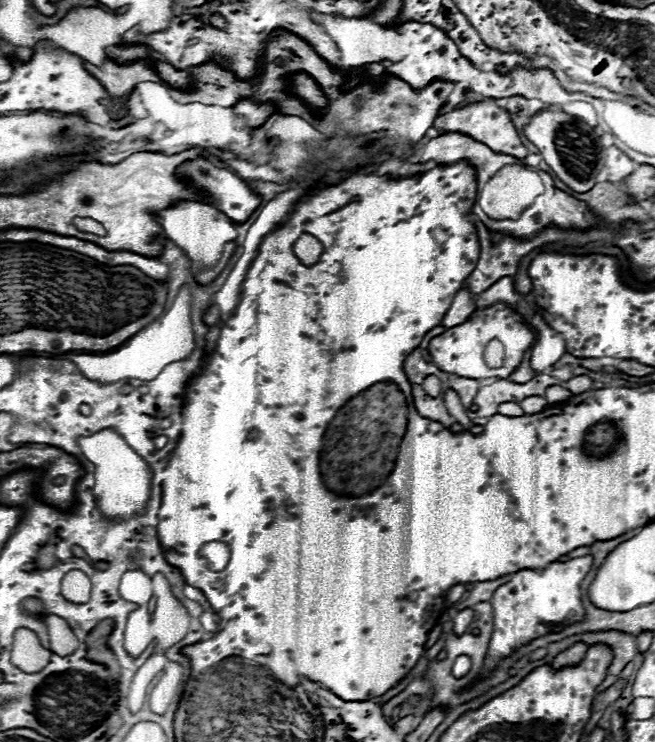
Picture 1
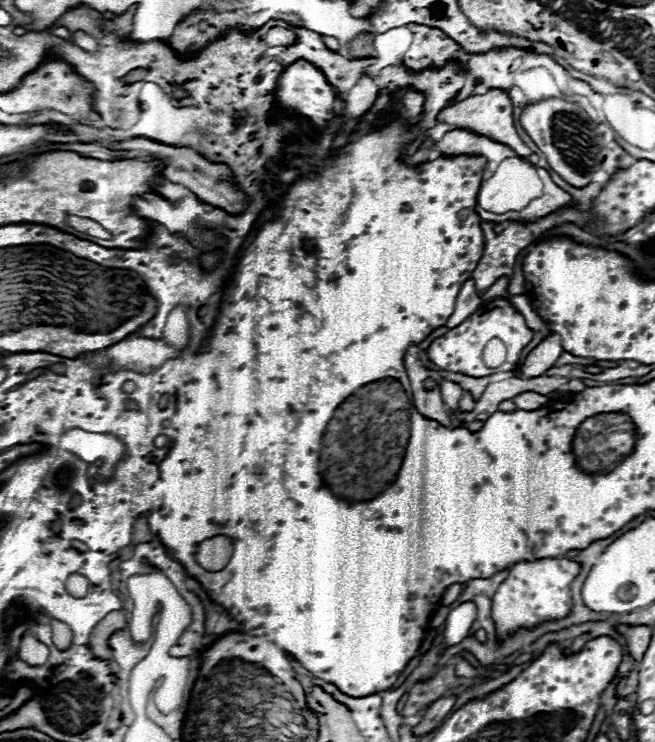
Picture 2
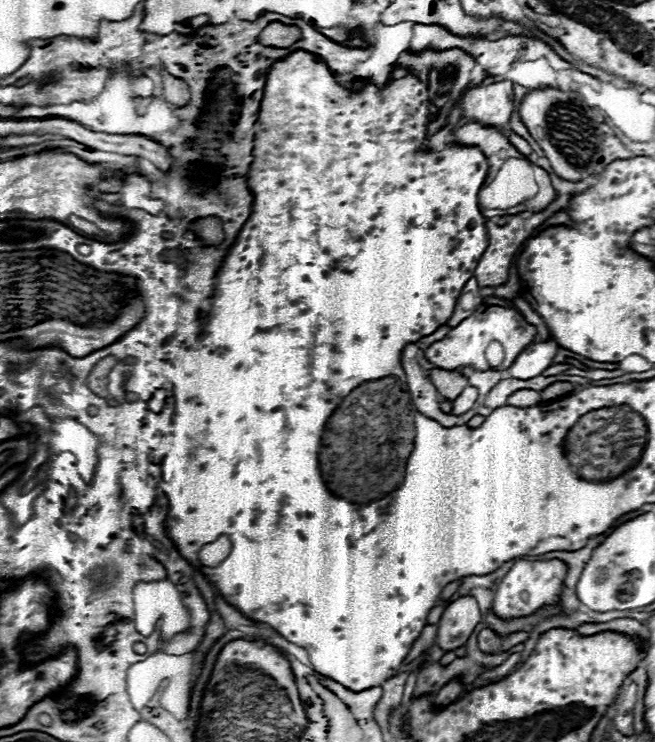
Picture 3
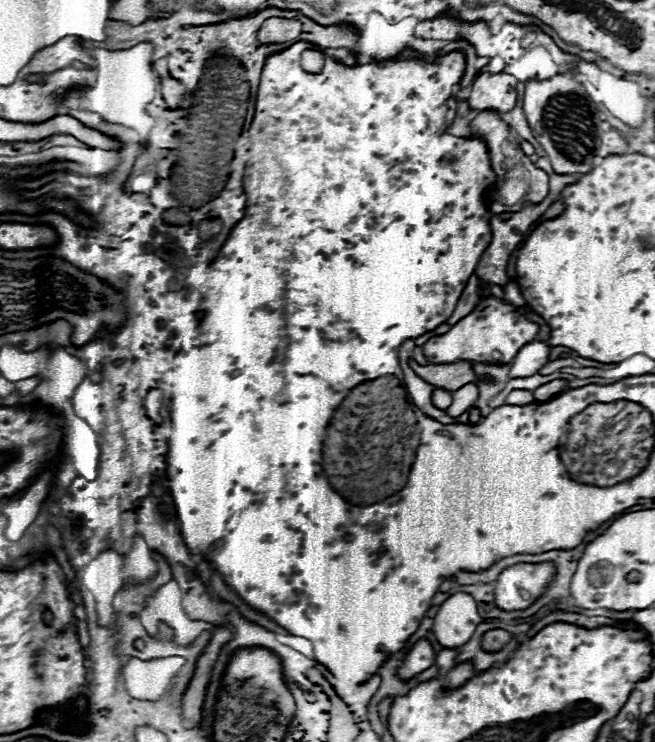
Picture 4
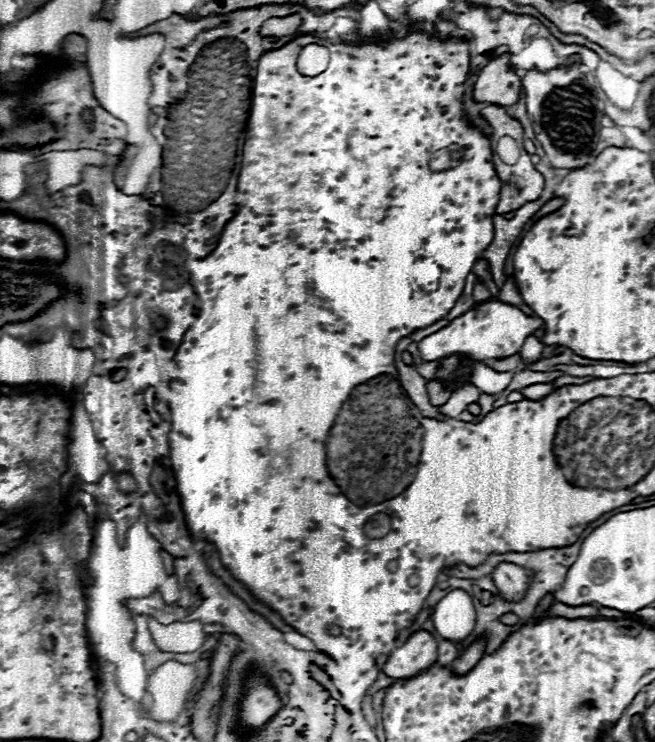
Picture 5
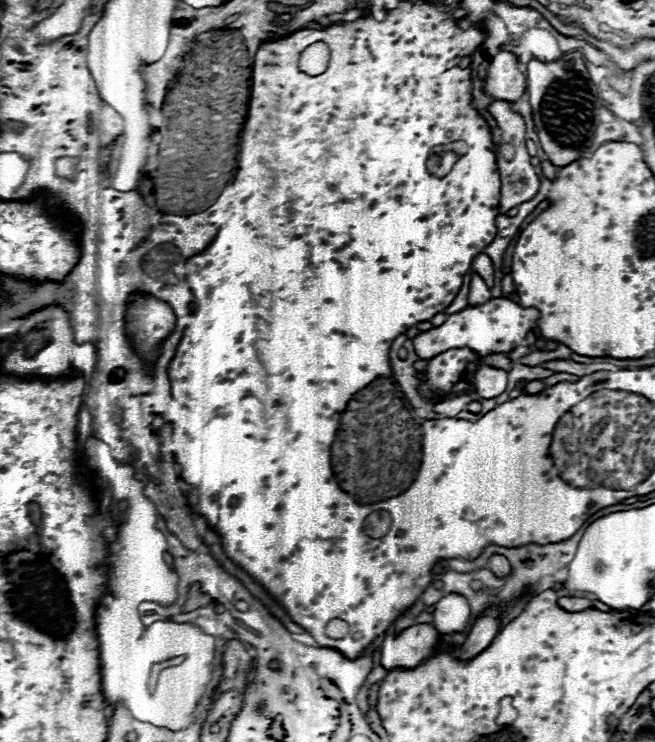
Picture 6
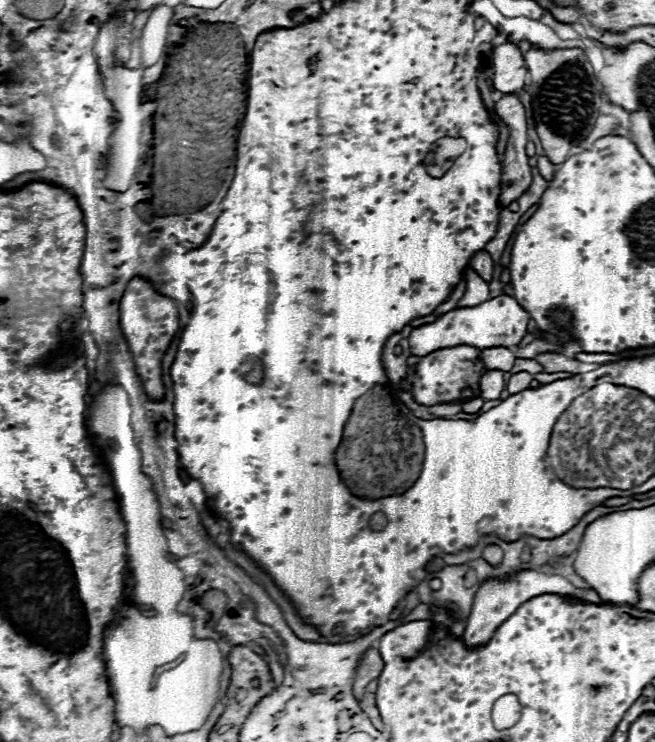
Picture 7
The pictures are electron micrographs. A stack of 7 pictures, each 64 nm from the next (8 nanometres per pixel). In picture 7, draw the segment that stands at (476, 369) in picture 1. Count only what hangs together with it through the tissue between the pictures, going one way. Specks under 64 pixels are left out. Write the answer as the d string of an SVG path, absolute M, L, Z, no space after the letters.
M496 296L496 298L490 298L482 304L478 304L478 306L446 312L432 324L414 328L408 340L410 340L410 348L412 348L414 356L428 356L436 350L462 346L462 344L474 346L478 350L498 348L498 346L510 348L510 346L516 346L522 342L522 338L526 336L526 330L528 330L528 322L530 322L530 312L524 310L514 298Z

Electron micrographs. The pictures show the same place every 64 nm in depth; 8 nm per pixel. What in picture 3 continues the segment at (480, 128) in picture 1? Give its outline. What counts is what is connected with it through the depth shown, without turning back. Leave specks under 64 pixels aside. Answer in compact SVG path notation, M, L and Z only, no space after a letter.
M510 80L492 82L486 88L476 86L474 90L466 92L462 96L460 104L458 104L458 110L460 110L462 116L470 118L472 122L478 122L482 126L492 126L492 128L502 130L506 134L508 142L522 156L530 156L532 154L530 144L508 128L510 116L514 112L512 98L514 98L514 92L512 92L512 82Z

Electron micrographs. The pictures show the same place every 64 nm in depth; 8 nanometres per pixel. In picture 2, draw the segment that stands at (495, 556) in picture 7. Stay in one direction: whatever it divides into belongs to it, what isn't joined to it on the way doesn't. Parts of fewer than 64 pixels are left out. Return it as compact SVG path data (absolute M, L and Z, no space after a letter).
M564 558L516 564L492 596L492 618L498 640L506 640L520 628L536 628L546 620L566 618L572 610L570 584L578 574L580 564Z

